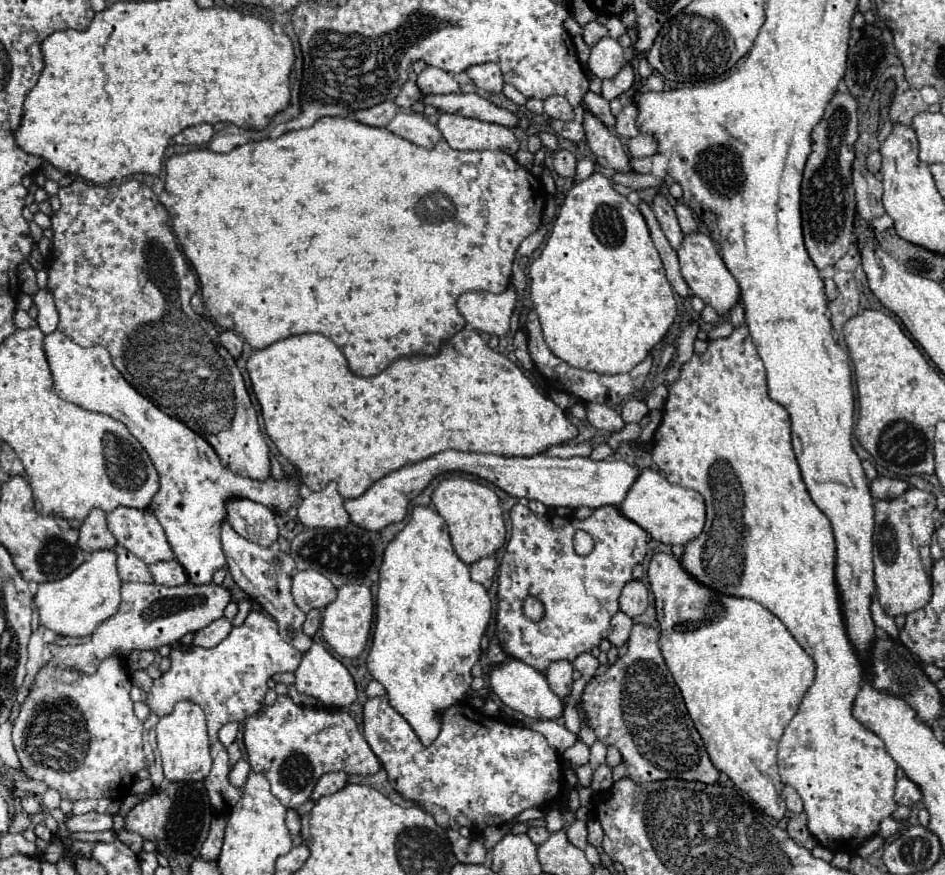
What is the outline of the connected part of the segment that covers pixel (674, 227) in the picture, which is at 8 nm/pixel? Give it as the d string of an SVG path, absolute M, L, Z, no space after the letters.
M658 195L658 197L654 199L652 209L654 209L656 219L658 219L658 223L662 225L662 231L664 231L664 235L666 235L666 239L670 241L672 249L680 249L680 243L682 243L682 239L684 239L684 233L680 231L676 213L674 213L674 209L668 205L666 197Z

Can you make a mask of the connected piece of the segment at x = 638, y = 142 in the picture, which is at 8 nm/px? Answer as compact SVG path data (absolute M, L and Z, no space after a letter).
M640 133L638 137L632 137L630 143L628 143L628 149L630 149L630 155L634 159L642 159L642 157L648 157L648 155L654 155L658 151L658 143L652 135L646 135L646 133Z

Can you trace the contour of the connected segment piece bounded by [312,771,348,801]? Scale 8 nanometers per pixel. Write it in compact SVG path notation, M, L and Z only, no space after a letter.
M344 771L322 775L322 777L320 777L320 781L318 781L318 785L314 787L312 801L318 801L322 795L332 795L332 793L340 791L346 783L348 783L348 775L346 775Z

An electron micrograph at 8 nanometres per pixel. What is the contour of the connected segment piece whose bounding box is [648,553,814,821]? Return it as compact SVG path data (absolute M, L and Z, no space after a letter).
M656 553L652 557L648 581L656 599L662 655L680 687L686 709L706 745L710 761L718 771L726 773L736 787L746 791L766 815L780 821L786 813L786 805L784 799L780 799L780 781L776 777L770 781L770 773L776 775L776 749L782 731L796 715L804 693L814 681L814 659L798 645L786 625L760 603L720 595L704 587L690 577L672 555Z

